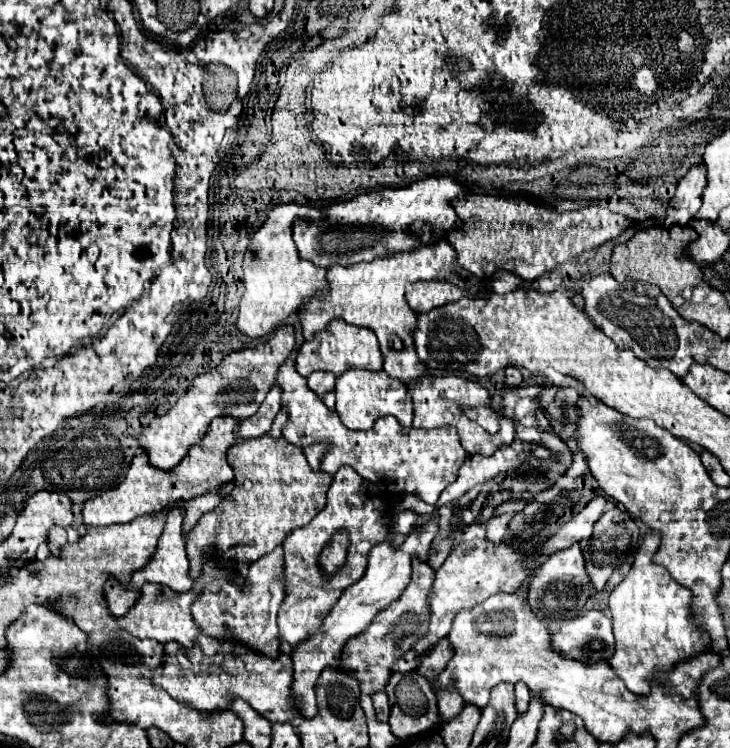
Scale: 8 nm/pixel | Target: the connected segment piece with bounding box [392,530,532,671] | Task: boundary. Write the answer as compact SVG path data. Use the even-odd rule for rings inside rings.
M467 531L461 538L457 539L454 547L448 555L448 559L442 563L442 567L436 571L436 581L434 589L430 593L430 609L432 609L432 619L430 619L430 629L428 633L412 645L412 649L402 655L394 665L392 671L412 671L416 669L416 657L426 653L432 645L436 645L448 631L452 629L452 619L458 615L462 609L472 609L476 603L482 603L488 599L488 595L498 593L500 589L508 594L517 594L526 597L526 589L520 590L522 581L528 578L528 569L532 563L524 563L522 557L526 553L516 553L508 545L492 545L486 536L474 538Z

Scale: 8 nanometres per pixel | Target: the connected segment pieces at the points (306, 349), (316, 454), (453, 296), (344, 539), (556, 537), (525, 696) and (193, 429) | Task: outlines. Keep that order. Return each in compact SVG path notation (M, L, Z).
M334 319L328 329L314 335L312 341L304 341L296 355L296 371L302 377L308 377L312 371L332 371L336 377L340 377L346 369L368 369L368 371L380 371L384 367L382 351L376 343L376 335L372 331L362 327L352 327L344 323L344 319Z
M312 445L312 447L304 449L304 455L306 455L306 459L308 459L308 463L310 463L310 467L314 471L320 471L320 457L322 457L322 453L324 453L324 445Z
M434 281L412 283L406 289L408 305L418 313L430 311L434 307L440 307L440 305L446 305L446 303L452 303L452 301L458 301L464 295L468 295L464 289L458 289L450 283L434 283Z
M336 533L336 535L332 537L330 545L324 549L324 553L322 553L322 557L320 557L320 561L322 561L322 565L324 565L324 569L326 569L328 573L334 573L336 567L338 567L340 563L344 563L346 549L348 549L348 535Z
M598 495L594 497L572 521L568 521L566 525L562 525L542 547L538 553L542 555L550 555L558 549L570 547L572 543L578 543L586 537L592 535L592 527L594 523L600 519L600 515L606 511L606 497Z
M516 683L516 709L518 713L524 713L528 709L528 701L530 701L530 691L528 687L524 687L524 683Z
M282 325L276 329L276 333L264 341L262 345L256 345L254 349L238 351L226 361L216 367L212 373L204 373L204 383L192 383L188 393L162 417L154 419L140 437L140 445L148 451L148 459L154 467L160 469L172 469L176 467L184 455L190 451L192 445L200 443L212 423L214 417L220 415L232 415L236 419L246 419L254 415L264 401L266 393L276 381L276 371L280 369L280 363L284 363L286 357L296 347L296 335L292 325Z

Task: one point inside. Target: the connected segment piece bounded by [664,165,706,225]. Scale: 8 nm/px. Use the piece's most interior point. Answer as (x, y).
(687, 198)

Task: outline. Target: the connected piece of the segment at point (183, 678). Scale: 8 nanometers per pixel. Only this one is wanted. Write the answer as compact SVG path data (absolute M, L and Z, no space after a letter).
M198 635L194 639L194 645L190 649L180 647L176 641L170 641L166 645L166 661L162 663L162 667L156 671L154 675L154 685L160 685L162 689L166 689L176 701L182 701L194 709L200 711L214 711L214 709L228 709L232 697L240 697L244 701L248 701L262 717L266 717L268 721L276 723L276 721L290 721L292 725L298 723L298 703L294 699L292 693L292 657L290 653L280 651L280 655L276 659L268 659L268 655L256 655L256 651L252 651L250 647L240 647L236 643L220 643L218 639L212 639L208 635Z

